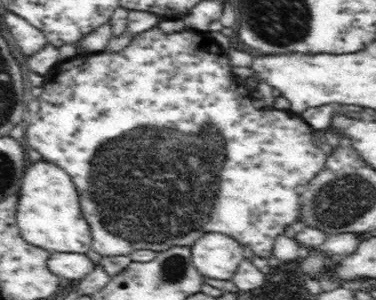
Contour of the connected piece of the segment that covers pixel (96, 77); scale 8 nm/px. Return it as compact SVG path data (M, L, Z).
M155 26L135 35L130 45L126 45L120 51L75 55L73 58L63 60L45 75L43 91L37 97L39 111L31 115L27 114L24 118L23 141L28 148L38 151L44 161L58 165L72 177L80 193L80 207L84 209L84 217L92 229L92 250L102 257L129 256L138 249L161 252L176 246L191 246L208 231L208 233L226 233L226 236L232 236L237 243L248 243L252 247L258 245L260 249L254 249L254 253L262 257L273 255L275 237L284 235L284 227L296 221L296 207L301 203L298 199L301 199L306 185L324 167L327 155L312 144L310 135L313 128L301 115L273 107L254 109L251 91L248 91L248 86L244 85L244 79L236 77L232 68L233 65L230 64L226 51L213 40L209 31L204 33L204 31L185 28L182 31L166 33Z

